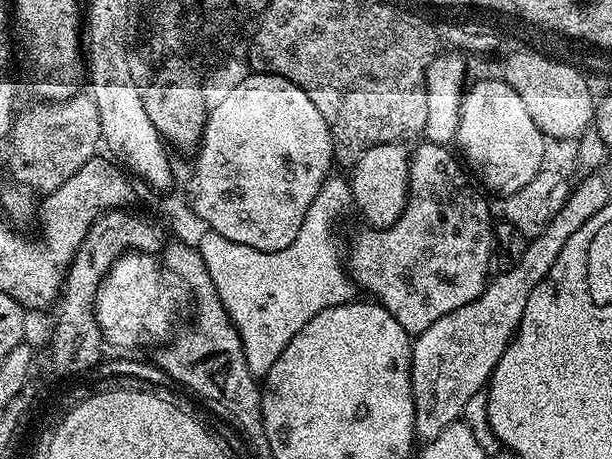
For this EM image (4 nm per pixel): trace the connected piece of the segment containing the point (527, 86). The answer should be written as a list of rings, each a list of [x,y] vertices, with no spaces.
[[[523,53],[515,58],[503,60],[503,78],[519,94],[527,114],[531,114],[531,122],[539,126],[539,130],[550,141],[572,140],[577,142],[594,123],[589,119],[589,94],[581,77],[569,68],[560,64],[552,64],[541,57]]]

